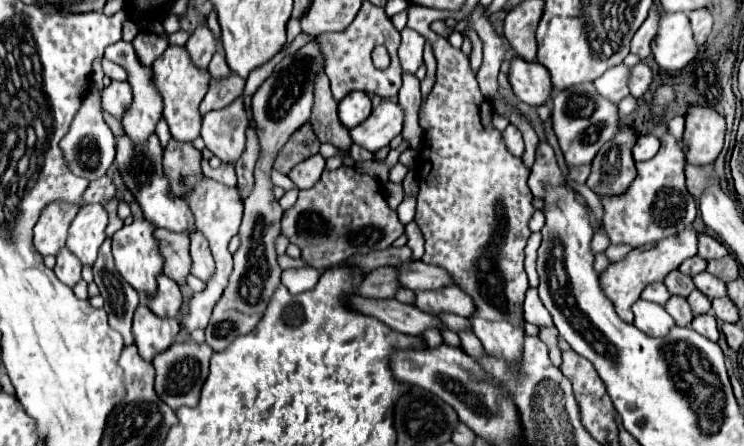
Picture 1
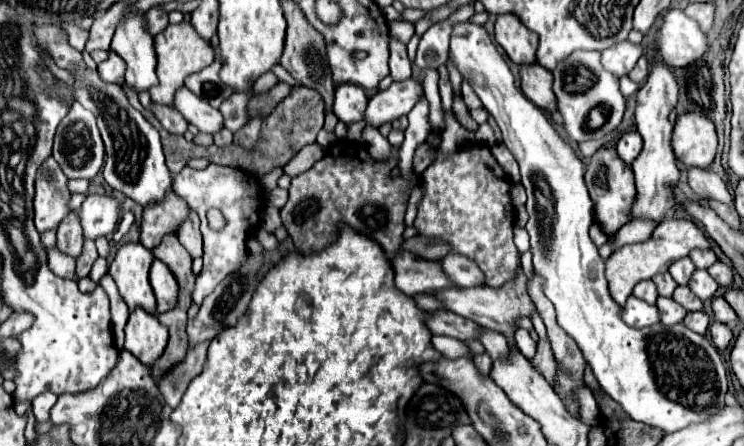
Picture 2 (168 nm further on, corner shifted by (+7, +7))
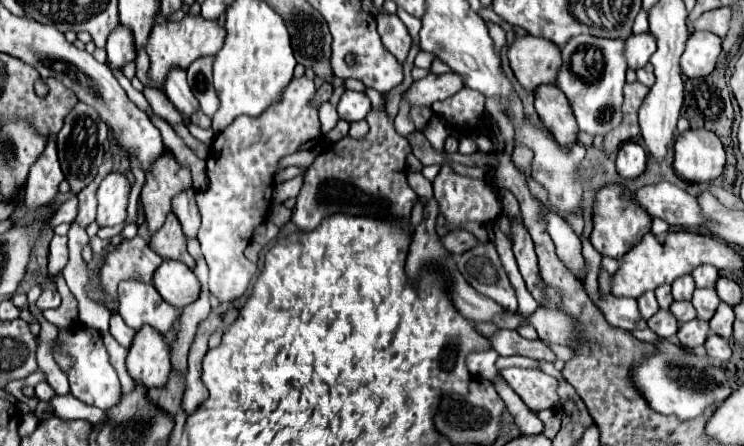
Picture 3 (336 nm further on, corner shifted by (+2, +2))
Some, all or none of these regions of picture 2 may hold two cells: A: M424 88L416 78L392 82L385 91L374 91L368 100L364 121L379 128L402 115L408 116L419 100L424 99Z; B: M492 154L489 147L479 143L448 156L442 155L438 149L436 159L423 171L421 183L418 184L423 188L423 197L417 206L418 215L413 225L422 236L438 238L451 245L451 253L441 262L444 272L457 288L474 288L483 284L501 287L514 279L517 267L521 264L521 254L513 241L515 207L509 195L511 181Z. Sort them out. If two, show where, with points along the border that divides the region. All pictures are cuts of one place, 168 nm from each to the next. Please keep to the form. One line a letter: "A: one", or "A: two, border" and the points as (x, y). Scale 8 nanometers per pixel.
A: one
B: two, border (451, 252), (459, 252), (471, 258), (484, 274), (485, 283)

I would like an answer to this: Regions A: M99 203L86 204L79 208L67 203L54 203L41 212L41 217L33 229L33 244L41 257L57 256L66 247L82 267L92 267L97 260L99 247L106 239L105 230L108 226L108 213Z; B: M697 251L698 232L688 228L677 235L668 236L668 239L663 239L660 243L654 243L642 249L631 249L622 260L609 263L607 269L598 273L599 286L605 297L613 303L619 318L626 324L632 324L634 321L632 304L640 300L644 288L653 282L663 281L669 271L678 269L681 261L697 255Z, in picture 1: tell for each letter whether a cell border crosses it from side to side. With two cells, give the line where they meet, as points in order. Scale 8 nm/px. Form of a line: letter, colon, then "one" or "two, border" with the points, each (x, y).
A: two, border (80, 208), (68, 225), (65, 236), (66, 246)
B: one

